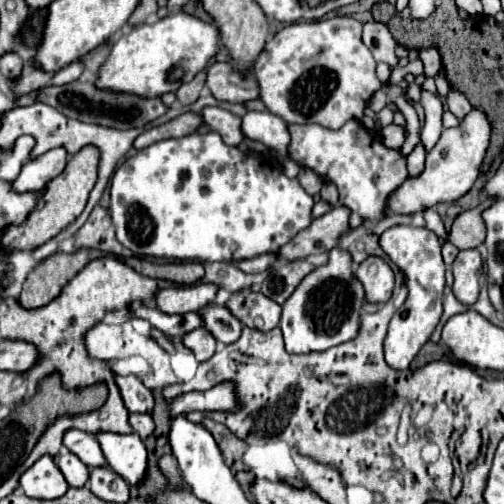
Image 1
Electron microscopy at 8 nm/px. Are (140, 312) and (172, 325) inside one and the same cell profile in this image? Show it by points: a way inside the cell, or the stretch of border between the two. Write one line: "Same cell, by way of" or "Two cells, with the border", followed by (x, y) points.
Same cell, by way of (156, 318)

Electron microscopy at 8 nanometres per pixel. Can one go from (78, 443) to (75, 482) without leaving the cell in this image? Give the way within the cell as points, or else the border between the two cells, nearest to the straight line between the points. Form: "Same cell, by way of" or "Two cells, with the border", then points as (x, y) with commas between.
Two cells, with the border (64, 448), (76, 454), (76, 456), (80, 458), (80, 460), (84, 462), (86, 466), (88, 466), (88, 468), (91, 469)

